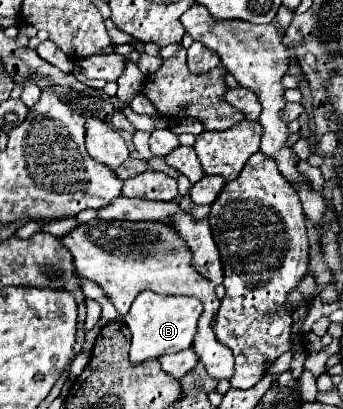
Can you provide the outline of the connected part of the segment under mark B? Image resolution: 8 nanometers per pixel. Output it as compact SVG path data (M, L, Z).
M141 292L123 322L131 330L131 364L143 364L145 360L157 360L165 354L175 354L191 348L197 334L197 320L203 312L203 304L189 296L161 296L155 292Z

